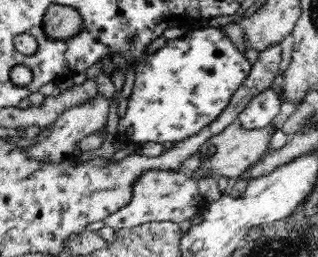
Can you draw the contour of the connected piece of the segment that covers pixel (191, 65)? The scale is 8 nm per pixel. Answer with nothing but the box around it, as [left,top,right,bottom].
[119,27,252,144]

